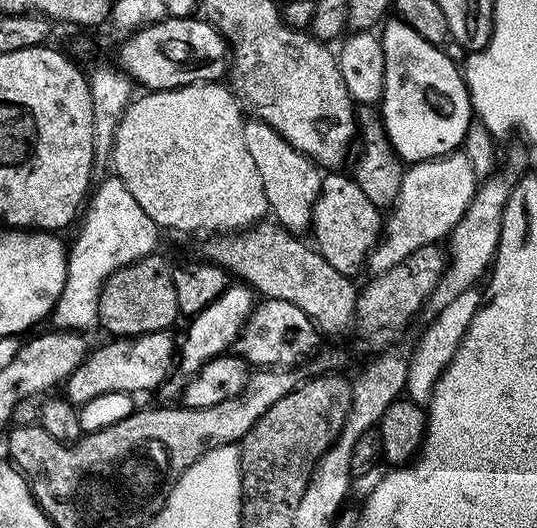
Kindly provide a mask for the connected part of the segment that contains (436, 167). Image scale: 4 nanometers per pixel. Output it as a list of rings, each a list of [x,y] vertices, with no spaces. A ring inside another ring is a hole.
[[[462,152],[411,163],[402,176],[402,188],[396,197],[396,204],[387,211],[382,237],[368,256],[367,269],[372,269],[371,273],[376,276],[385,274],[406,260],[406,256],[418,252],[418,248],[447,239],[472,203],[477,185],[478,175]]]

